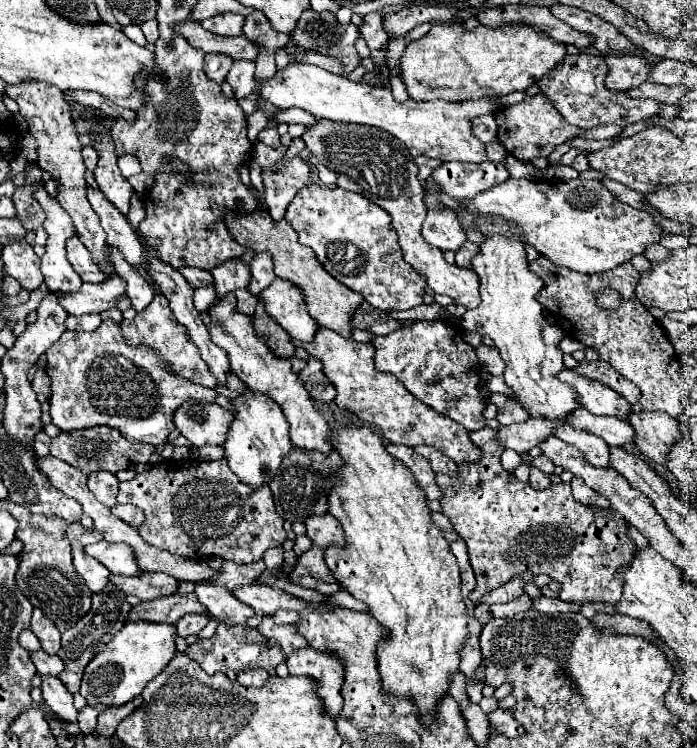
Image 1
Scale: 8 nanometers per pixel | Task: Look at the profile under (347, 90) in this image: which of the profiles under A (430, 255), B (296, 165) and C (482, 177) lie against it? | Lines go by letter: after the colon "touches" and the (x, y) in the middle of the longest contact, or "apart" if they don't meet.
A: touches (370, 126)
B: apart
C: touches (464, 161)

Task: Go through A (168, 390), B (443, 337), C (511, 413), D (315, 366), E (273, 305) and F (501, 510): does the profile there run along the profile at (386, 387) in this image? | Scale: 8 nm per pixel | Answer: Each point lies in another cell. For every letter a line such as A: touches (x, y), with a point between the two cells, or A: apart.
A: apart
B: touches (413, 394)
C: apart
D: touches (325, 375)
E: touches (306, 342)
F: touches (477, 446)

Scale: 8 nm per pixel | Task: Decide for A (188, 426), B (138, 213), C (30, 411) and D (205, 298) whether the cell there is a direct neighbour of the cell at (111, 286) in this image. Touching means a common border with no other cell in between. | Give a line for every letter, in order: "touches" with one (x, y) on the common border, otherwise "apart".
A: apart
B: apart
C: touches (61, 305)
D: apart

